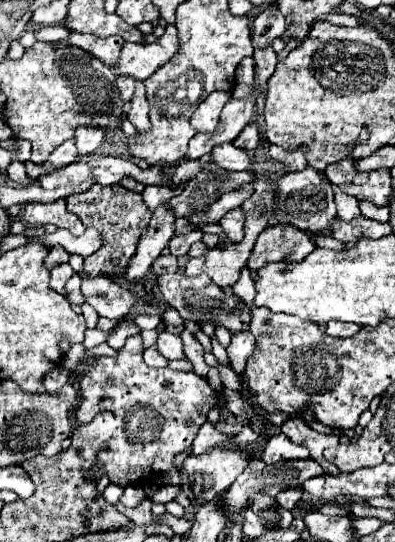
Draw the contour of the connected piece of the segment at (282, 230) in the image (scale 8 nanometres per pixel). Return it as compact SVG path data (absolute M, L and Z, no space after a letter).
M290 224L268 226L256 240L248 268L254 272L266 264L302 262L316 248L312 236Z

